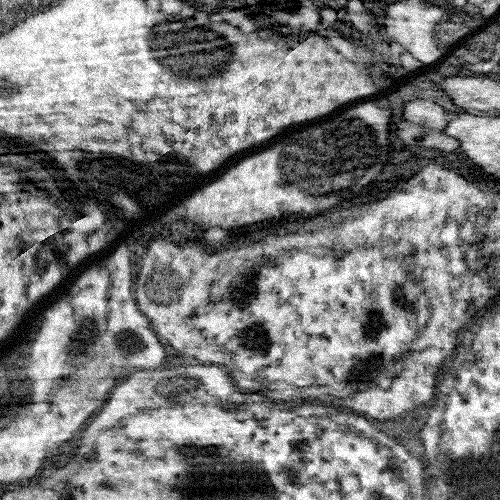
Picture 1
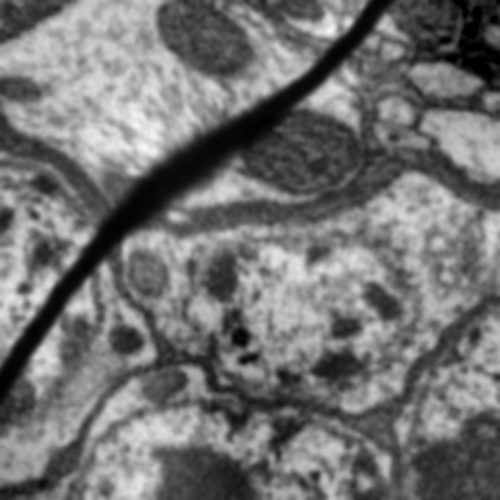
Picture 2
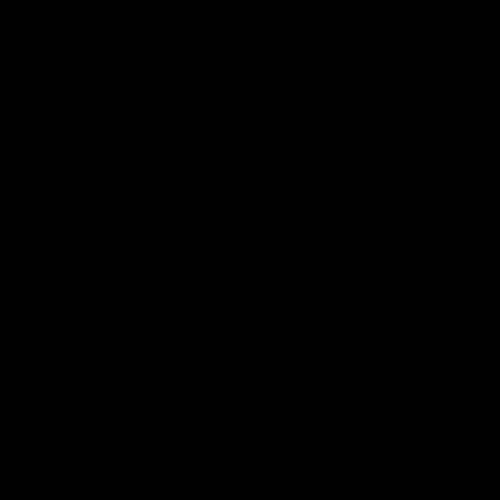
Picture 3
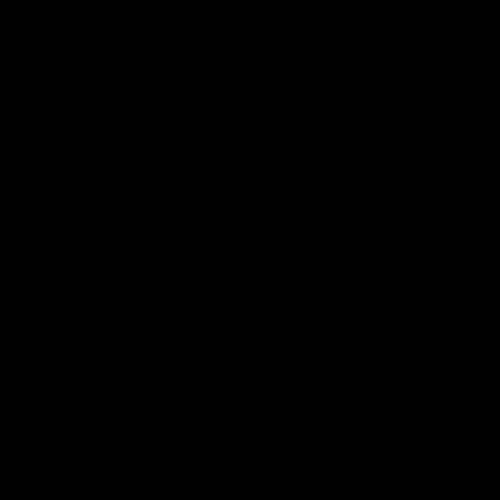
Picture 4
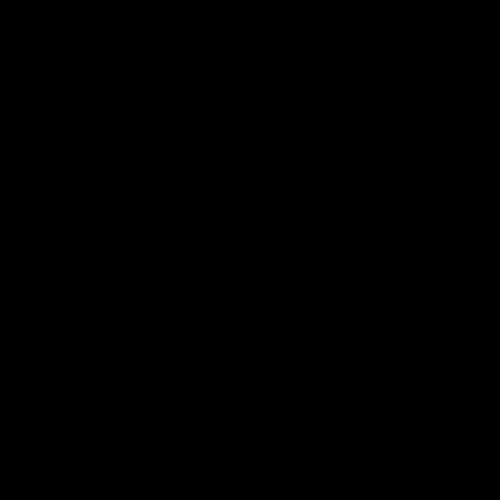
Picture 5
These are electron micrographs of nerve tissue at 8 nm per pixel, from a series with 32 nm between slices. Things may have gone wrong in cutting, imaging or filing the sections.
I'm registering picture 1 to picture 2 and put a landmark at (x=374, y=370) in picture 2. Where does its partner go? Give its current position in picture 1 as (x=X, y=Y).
(x=400, y=374)

